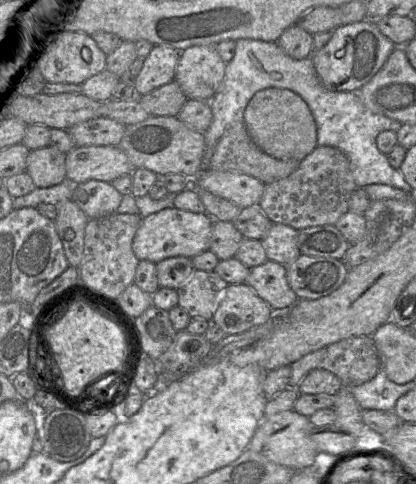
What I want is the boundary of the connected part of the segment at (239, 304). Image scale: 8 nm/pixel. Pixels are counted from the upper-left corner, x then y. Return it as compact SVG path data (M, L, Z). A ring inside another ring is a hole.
M246 283L228 285L223 292L210 322L217 325L225 335L245 332L265 323L272 316L272 309Z

